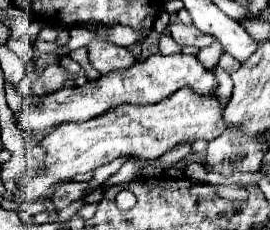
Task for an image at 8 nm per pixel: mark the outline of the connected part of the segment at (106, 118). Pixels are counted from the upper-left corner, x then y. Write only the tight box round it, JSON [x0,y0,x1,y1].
[20,91,228,203]

